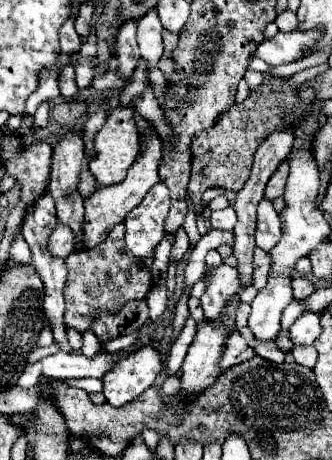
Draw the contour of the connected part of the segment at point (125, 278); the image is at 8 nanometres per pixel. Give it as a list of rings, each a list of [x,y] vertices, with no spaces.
[[[114,227],[108,239],[100,243],[100,247],[96,247],[94,251],[72,253],[66,259],[68,279],[64,287],[64,297],[66,297],[64,321],[70,329],[86,333],[92,329],[92,323],[98,317],[96,311],[108,311],[110,315],[116,315],[128,301],[144,299],[146,293],[150,291],[154,253],[136,259],[122,241],[124,241],[124,227]]]

